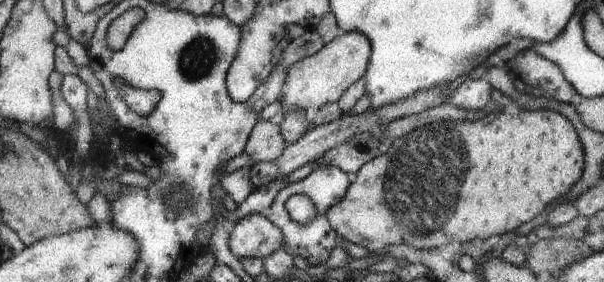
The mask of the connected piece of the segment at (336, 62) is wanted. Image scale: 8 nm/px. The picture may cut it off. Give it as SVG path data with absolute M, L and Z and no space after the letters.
M341 32L334 40L325 44L320 52L295 61L286 70L286 82L277 99L283 108L279 117L283 117L290 110L305 111L309 108L320 110L326 104L338 103L342 94L366 74L371 52L370 41L364 34Z

